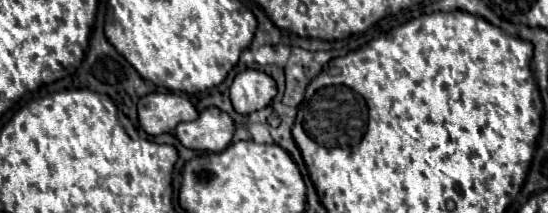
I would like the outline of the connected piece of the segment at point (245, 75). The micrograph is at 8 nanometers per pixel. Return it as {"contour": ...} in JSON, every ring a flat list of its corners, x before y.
{"contour":[[245,69,237,73,229,89,231,103,235,111,241,115,249,115,253,111,267,107,275,93,277,93,275,81,267,73,257,69]]}

